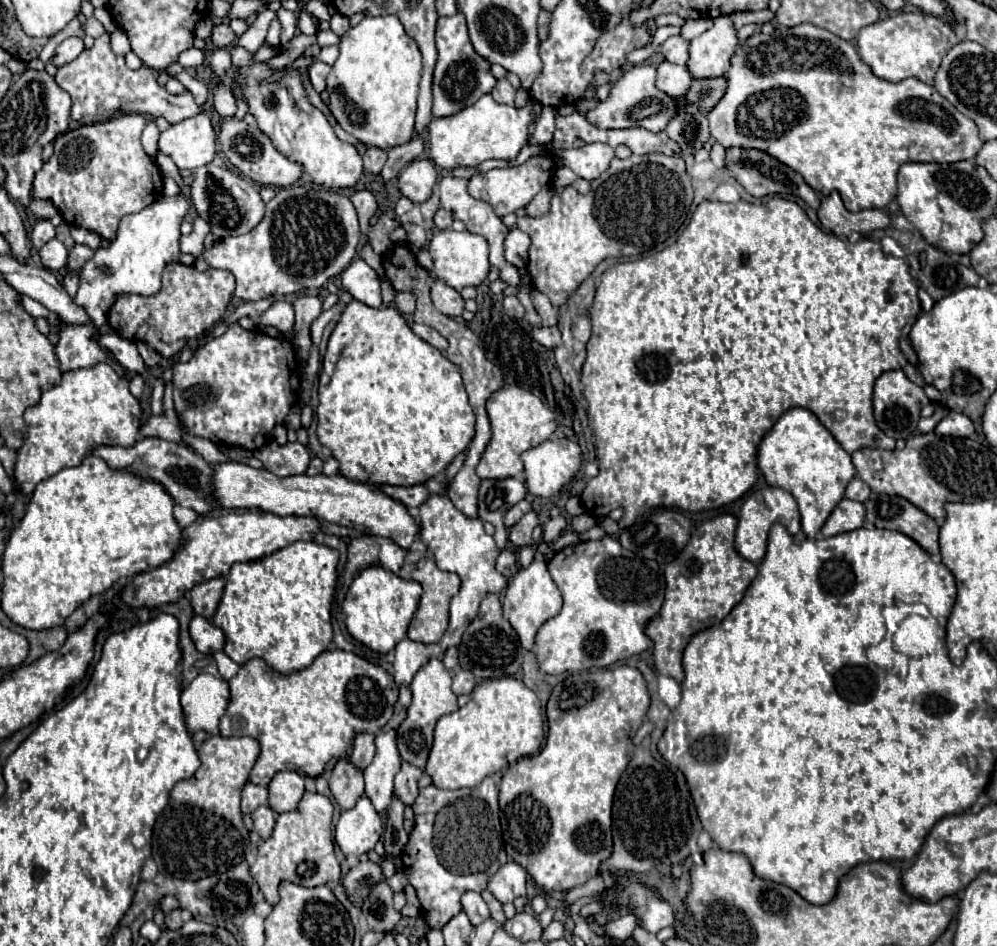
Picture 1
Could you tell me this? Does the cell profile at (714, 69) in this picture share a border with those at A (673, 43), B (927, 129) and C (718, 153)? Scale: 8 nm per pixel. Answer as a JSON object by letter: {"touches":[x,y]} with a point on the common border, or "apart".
{"A":{"touches":[688,53]},"B":{"touches":[730,58]},"C":"apart"}

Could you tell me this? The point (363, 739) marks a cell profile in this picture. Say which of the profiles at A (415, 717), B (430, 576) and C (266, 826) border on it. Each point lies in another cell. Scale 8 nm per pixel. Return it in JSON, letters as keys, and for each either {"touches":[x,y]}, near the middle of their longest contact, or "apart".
{"A":"apart","B":"apart","C":"apart"}

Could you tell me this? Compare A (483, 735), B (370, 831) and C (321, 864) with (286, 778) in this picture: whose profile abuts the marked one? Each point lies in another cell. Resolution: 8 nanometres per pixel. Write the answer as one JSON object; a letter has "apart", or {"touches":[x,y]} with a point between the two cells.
{"A":"apart","B":"apart","C":{"touches":[294,808]}}

